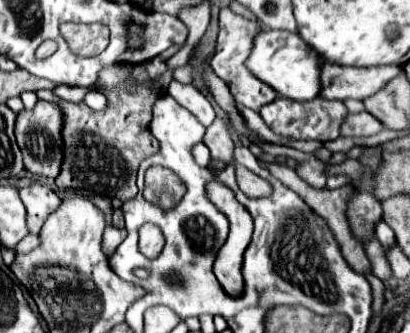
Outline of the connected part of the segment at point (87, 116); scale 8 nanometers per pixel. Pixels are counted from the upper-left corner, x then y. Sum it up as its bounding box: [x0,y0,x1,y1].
[37,66,159,202]

